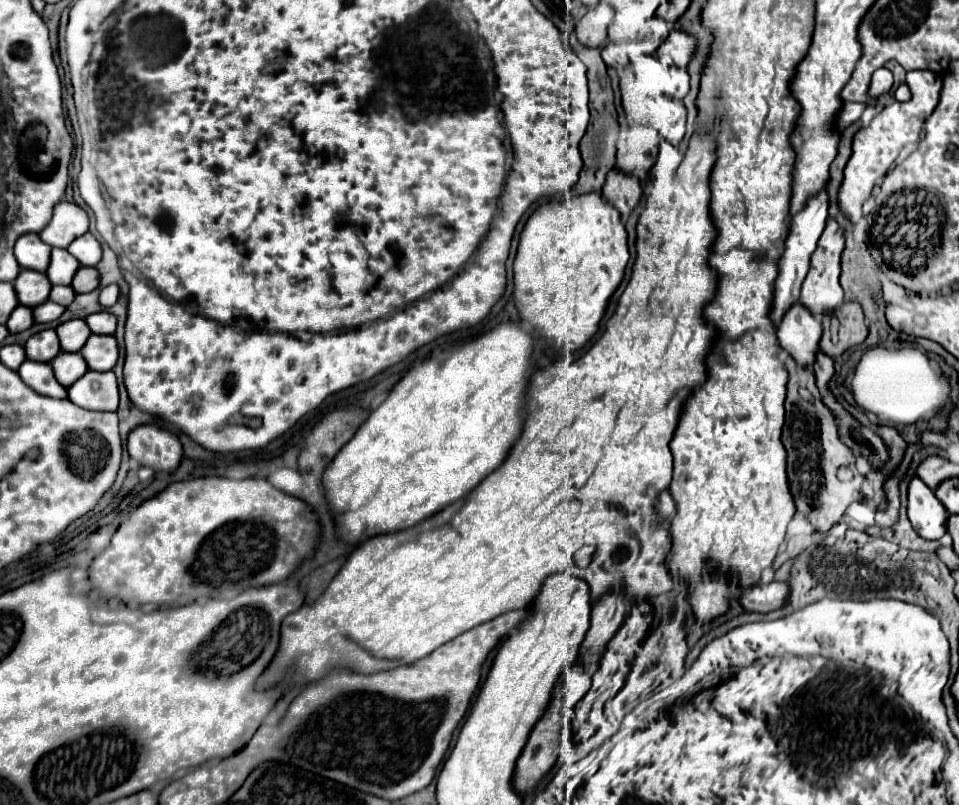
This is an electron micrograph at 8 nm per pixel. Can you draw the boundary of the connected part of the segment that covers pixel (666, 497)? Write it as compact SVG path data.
M663 492L659 496L659 512L665 518L671 518L671 514L675 514L675 500L673 500L673 496L669 492Z

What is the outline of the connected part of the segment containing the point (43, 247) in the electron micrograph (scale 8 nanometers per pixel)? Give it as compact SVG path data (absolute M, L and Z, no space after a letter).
M23 234L15 244L15 258L21 268L45 272L49 266L49 252L51 246L47 246L39 234Z

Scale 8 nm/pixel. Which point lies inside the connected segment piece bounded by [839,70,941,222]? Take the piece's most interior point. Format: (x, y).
(875, 146)

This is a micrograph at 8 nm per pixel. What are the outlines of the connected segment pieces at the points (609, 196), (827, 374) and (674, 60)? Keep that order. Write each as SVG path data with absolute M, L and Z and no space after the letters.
M611 170L601 190L601 196L605 198L607 204L619 210L621 220L625 222L641 198L641 182L629 174L619 174Z
M817 352L813 370L815 370L815 376L817 376L817 384L819 384L821 388L827 388L827 382L829 382L831 376L833 376L833 358L825 356L823 352Z
M671 30L667 40L657 50L657 60L663 66L685 68L689 64L689 60L691 60L693 48L695 48L695 40L693 38L689 38L687 34L681 34L677 30Z

